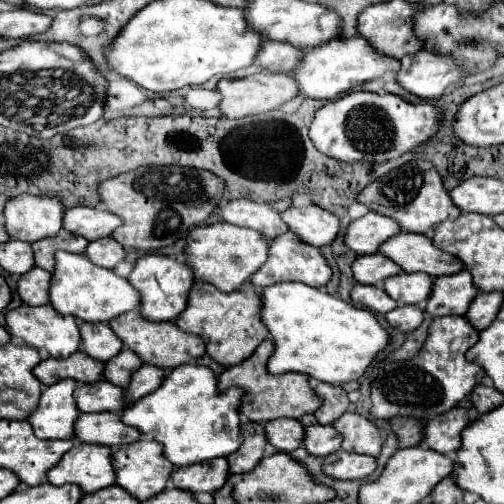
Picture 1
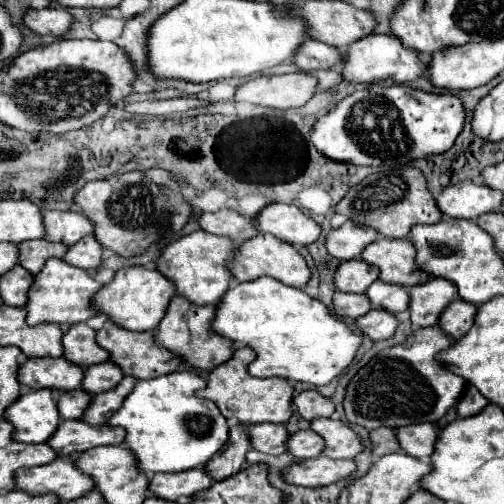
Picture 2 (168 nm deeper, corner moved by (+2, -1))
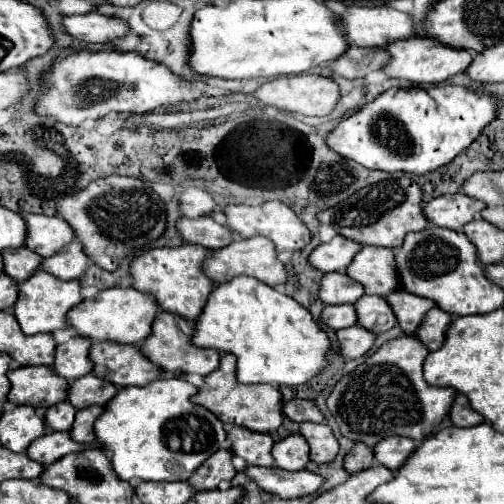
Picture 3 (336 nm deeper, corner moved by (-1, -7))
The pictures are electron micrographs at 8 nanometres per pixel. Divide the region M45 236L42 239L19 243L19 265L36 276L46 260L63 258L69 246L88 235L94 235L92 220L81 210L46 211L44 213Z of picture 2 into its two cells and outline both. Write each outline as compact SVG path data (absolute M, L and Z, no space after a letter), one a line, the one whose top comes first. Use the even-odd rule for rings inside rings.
M81 210L46 211L44 213L45 236L43 239L52 242L75 245L88 235L94 235L92 220Z
M36 239L19 243L19 265L36 276L44 267L46 260L57 257L63 258L69 246L64 243L52 242L46 239Z

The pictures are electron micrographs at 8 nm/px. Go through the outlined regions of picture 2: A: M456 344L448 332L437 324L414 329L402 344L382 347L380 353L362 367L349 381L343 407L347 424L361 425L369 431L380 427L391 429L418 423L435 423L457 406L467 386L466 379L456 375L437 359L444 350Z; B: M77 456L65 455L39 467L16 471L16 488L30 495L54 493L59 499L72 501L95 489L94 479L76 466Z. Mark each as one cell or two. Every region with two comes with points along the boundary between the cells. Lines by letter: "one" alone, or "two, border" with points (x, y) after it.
A: one
B: one

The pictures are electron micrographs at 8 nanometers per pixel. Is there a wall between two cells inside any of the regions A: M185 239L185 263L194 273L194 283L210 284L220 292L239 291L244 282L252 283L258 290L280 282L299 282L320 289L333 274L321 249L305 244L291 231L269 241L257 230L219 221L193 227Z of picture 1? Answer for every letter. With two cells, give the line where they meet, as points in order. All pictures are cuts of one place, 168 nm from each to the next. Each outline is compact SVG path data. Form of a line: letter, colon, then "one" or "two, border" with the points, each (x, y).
A: two, border (269, 241), (266, 258), (249, 277), (249, 281)

